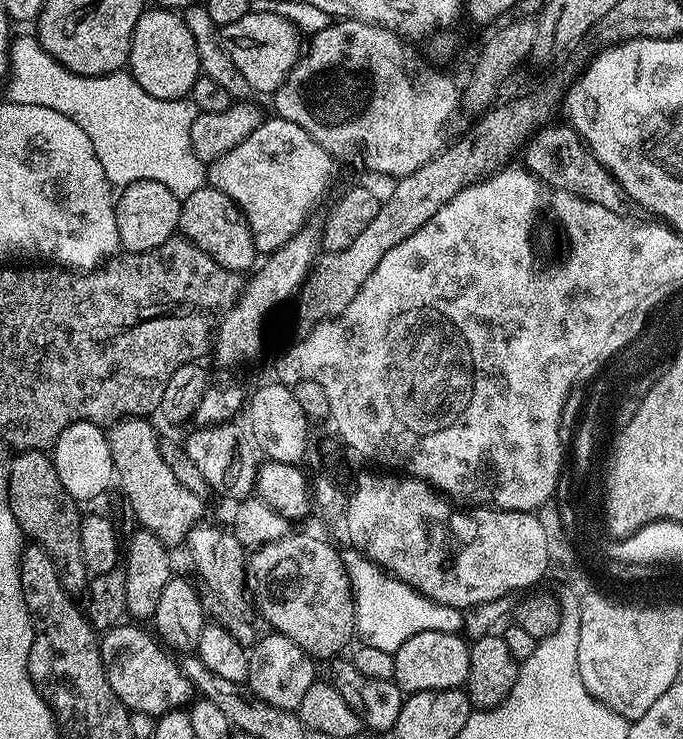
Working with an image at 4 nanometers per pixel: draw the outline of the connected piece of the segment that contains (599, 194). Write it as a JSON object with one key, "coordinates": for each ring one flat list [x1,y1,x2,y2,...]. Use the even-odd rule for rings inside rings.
{"coordinates":[[561,122,553,128,537,127,527,137,524,148,523,167,531,172,541,185,549,189,556,188,560,192,571,192,584,197,585,200,594,200,600,206,619,209,622,193,619,184,610,173,601,166,595,156,588,151,587,144,572,131,567,123]]}

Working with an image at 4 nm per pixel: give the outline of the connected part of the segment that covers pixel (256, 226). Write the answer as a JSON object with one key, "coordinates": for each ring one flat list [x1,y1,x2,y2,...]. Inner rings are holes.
{"coordinates":[[279,118,265,119,230,154,207,165,206,180,222,190,242,210,252,231,257,253,271,254,305,231,312,211,332,184,337,161,302,126]]}

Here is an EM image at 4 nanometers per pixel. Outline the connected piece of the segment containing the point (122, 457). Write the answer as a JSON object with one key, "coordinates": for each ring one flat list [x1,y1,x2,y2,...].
{"coordinates":[[125,418,117,420,107,429,108,445,112,451,112,467,118,488,124,491,132,512,141,529,155,533,158,539,169,546,183,541,189,530,195,527,204,512,205,501,190,494,178,478,174,478,170,466,160,453,161,437,152,429,151,419]]}

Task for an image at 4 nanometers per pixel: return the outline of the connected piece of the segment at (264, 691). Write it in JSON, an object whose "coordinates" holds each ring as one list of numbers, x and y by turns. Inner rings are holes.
{"coordinates":[[269,631,267,635,261,635,250,648,247,687,251,688,259,700,270,702,270,706,289,710,299,709,306,690,310,690,310,686,317,683,317,661,307,656,302,646,298,646,298,642,286,638,281,632]]}

